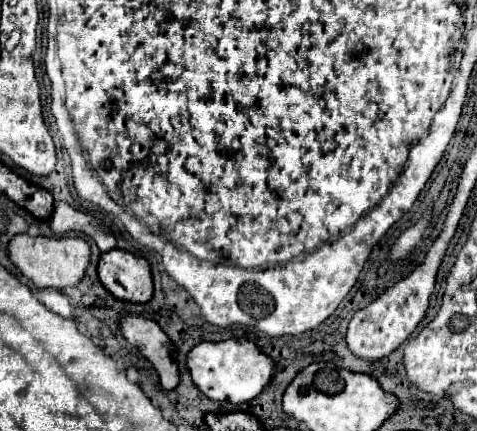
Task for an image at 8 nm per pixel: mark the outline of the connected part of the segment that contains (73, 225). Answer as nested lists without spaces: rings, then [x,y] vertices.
[[[55,201],[51,219],[47,223],[53,229],[53,233],[57,233],[57,235],[65,233],[65,231],[81,231],[81,233],[89,235],[101,251],[111,251],[115,247],[115,237],[105,223],[101,223],[99,219],[95,219],[79,209],[73,209],[65,201]]]

